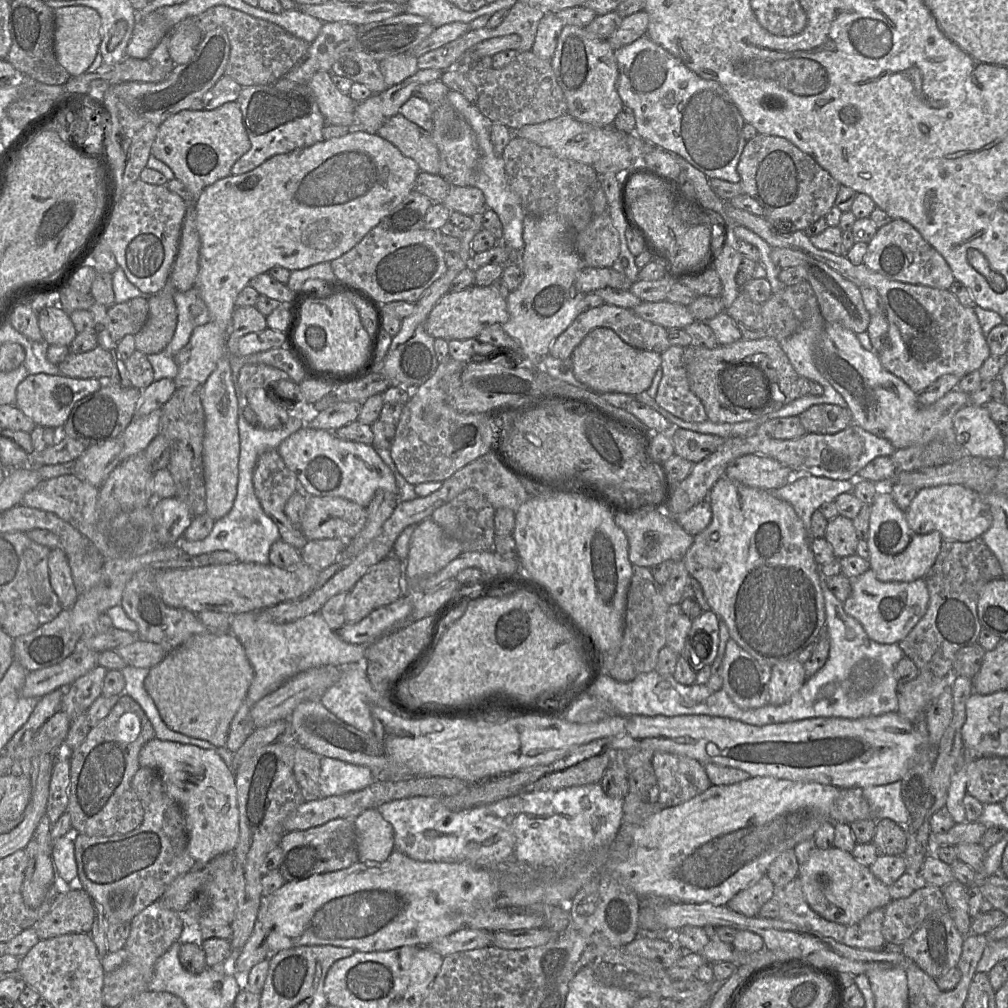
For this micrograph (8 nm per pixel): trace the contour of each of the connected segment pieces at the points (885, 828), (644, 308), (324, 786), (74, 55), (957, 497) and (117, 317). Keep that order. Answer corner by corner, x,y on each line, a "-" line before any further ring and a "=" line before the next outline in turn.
890,819
878,820
872,843
878,856
903,855
906,848
906,829
=
667,300
660,302
642,302
632,308
640,318
660,325
666,329
685,328
695,322
687,306
=
322,757
320,788
323,798
362,790
376,781
372,771
356,764
=
68,6
55,9
54,51
58,63
71,76
78,76
87,71
99,52
101,43
101,17
87,6
=
946,484
918,490
905,512
909,527
917,534
938,531
942,541
969,542
981,537
992,524
989,506
976,491
959,484
=
142,297
109,307
107,329
113,342
117,344
126,335
137,334
145,325
148,313
148,300

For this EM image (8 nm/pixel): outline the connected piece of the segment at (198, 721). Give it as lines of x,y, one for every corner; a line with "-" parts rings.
206,633
190,637
167,653
160,663
150,669
144,680
144,689
169,729
222,748
226,747
230,725
246,699
253,677
253,668
237,637
231,633

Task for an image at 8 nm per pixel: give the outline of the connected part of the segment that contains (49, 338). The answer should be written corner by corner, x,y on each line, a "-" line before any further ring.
46,306
37,315
41,334
48,345
70,346
77,332
60,306

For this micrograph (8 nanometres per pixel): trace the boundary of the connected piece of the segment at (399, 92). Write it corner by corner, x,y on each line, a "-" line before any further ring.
419,69
402,82
388,87
381,93
372,94
356,106
356,127
367,133
377,134
388,119
400,113
401,106
418,86
440,79
442,73
443,71
438,69

